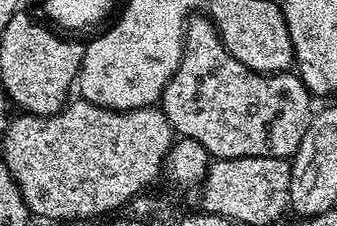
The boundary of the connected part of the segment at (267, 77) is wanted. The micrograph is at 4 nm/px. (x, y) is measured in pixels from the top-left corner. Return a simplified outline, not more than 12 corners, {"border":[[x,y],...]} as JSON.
{"border":[[193,16],[159,109],[213,159],[291,159],[314,95]]}

